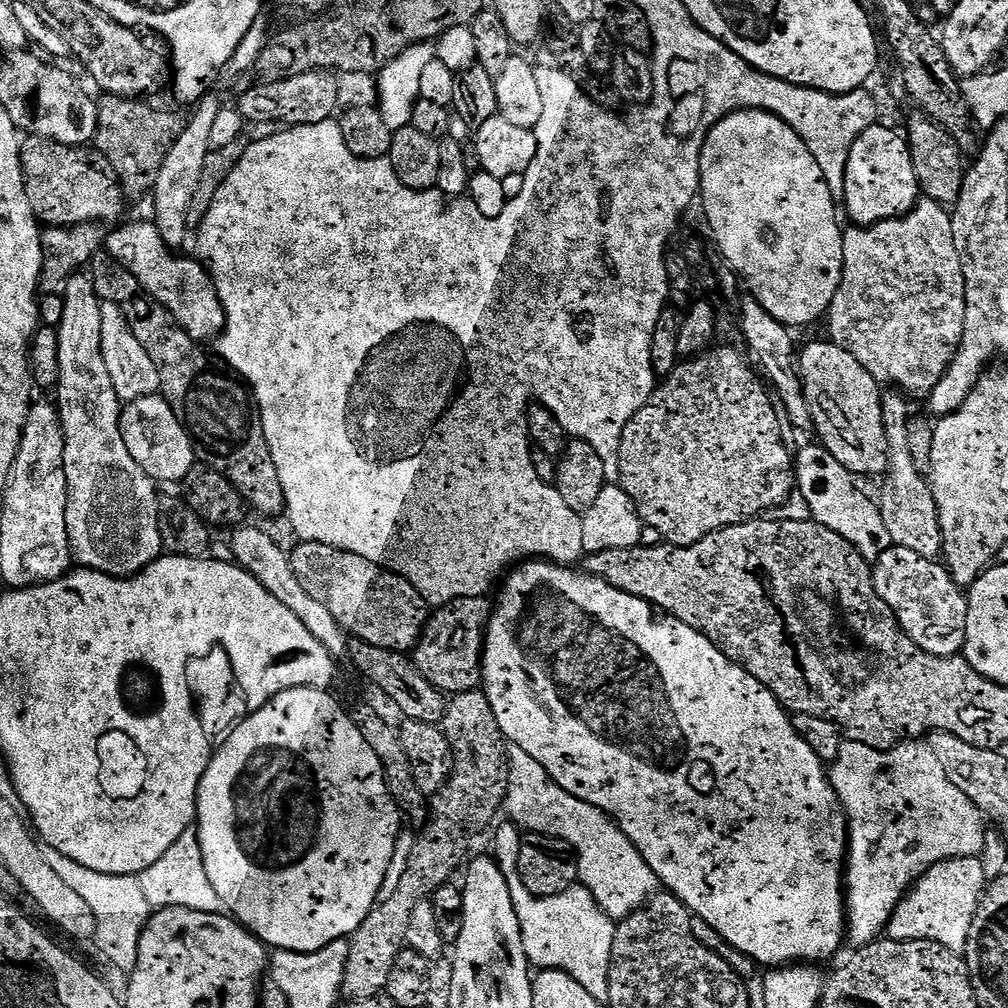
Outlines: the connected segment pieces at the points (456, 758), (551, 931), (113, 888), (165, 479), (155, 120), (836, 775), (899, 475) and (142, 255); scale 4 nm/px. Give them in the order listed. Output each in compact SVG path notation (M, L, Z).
M482 690L455 693L448 700L442 731L450 742L452 775L430 798L426 808L428 825L424 833L416 837L416 845L410 851L410 860L395 893L387 902L377 903L366 922L362 922L350 937L341 988L347 999L372 999L387 989L397 954L406 945L406 929L414 915L414 906L429 899L453 879L452 875L460 867L460 871L465 867L472 843L497 823L496 811L505 807L509 745L498 726L498 718L494 718L494 710L490 710L486 694Z
M511 822L502 824L495 829L495 855L510 886L510 898L514 898L514 910L522 930L522 946L526 950L529 965L536 970L553 968L570 974L570 978L574 978L574 982L578 982L578 986L583 986L589 994L594 994L594 998L607 1001L616 924L601 910L598 902L594 902L590 890L583 886L553 896L530 894L530 890L522 886L522 878L518 878L516 855L522 839L521 829Z
M44 848L46 862L50 862L58 878L74 890L74 894L82 894L82 899L94 910L94 922L96 923L96 935L94 944L100 947L100 952L116 968L121 968L124 974L130 974L138 962L138 942L148 922L150 907L135 876L111 876L110 874L98 874L98 870L86 870L86 866L78 866L74 858L66 858L53 848Z
M163 395L127 401L120 413L120 429L126 442L126 450L130 450L130 458L134 458L134 462L138 462L142 470L146 470L149 478L161 485L179 485L198 462L196 445L192 443L192 437Z
M105 95L103 99L98 104L100 117L94 141L95 151L103 152L104 157L112 163L129 201L139 196L147 197L158 182L167 152L184 130L186 116L180 112L159 112L144 104L148 102L140 98Z
M848 740L841 743L838 758L831 761L830 779L848 815L846 940L849 945L863 946L885 935L890 918L908 889L928 869L943 860L980 856L986 824L970 798L946 778L946 770L942 770L938 758L924 742L901 742L894 748L883 749Z
M903 393L894 396L883 395L883 425L886 426L887 470L883 479L882 492L878 495L880 513L886 530L895 547L914 550L927 560L936 560L943 551L941 526L938 522L937 504L934 502L932 487L923 473L914 466L910 455L909 422L912 410Z
M152 222L123 224L107 233L106 251L109 257L130 270L130 274L142 282L144 289L174 314L190 338L201 342L215 341L224 330L224 307L208 269L199 259L187 260L180 256L184 254L177 254L168 248Z

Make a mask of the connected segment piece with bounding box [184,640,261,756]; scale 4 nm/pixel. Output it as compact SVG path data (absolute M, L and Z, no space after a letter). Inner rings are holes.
M216 640L216 644L208 644L204 652L192 652L192 656L184 660L184 692L188 692L192 720L200 724L200 736L204 736L204 756L212 756L221 737L261 706L248 696L240 672L236 672L236 660L232 660L232 652L228 652L220 640Z

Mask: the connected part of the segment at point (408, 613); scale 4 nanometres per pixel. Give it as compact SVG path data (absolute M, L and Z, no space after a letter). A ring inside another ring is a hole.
M300 540L297 545L296 549L291 549L290 555L298 583L310 598L315 598L334 614L349 637L405 654L415 649L428 623L430 605L414 586L410 586L410 582L406 582L406 578L358 554L322 542Z

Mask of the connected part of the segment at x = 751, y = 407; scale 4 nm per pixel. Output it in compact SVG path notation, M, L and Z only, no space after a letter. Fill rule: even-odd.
M716 346L695 358L685 359L659 381L652 399L636 411L634 418L626 422L626 430L622 430L618 484L633 500L641 521L654 526L667 543L680 548L696 544L723 528L759 517L767 508L783 503L793 492L794 456L791 451L788 453L780 433L781 413L765 381L752 368L748 368L736 348Z

